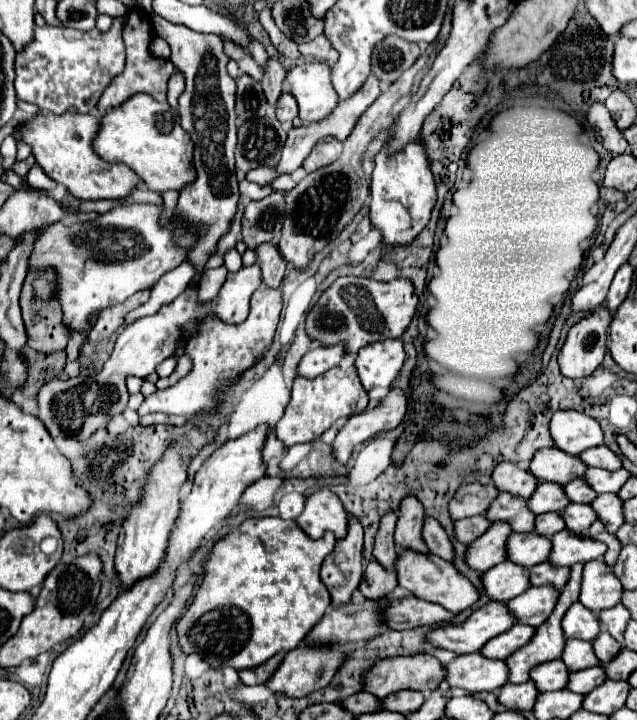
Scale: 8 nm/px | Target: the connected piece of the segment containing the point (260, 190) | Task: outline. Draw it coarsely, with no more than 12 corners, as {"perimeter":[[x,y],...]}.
{"perimeter":[[246,179],[239,183],[241,195],[254,201],[272,192]]}

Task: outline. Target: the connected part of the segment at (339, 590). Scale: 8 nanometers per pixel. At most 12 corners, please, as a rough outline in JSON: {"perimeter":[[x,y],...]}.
{"perimeter":[[362,525],[324,559],[320,577],[332,601],[348,603],[362,579]]}

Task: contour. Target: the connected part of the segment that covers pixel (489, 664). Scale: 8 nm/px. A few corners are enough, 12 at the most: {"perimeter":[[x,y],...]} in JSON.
{"perimeter":[[480,653],[446,665],[450,689],[496,691],[508,681],[504,661]]}

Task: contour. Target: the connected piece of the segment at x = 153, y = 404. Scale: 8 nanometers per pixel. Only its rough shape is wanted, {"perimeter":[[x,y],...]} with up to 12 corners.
{"perimeter":[[262,285],[244,323],[208,317],[184,355],[186,377],[138,415],[214,409],[272,343],[282,293]]}

